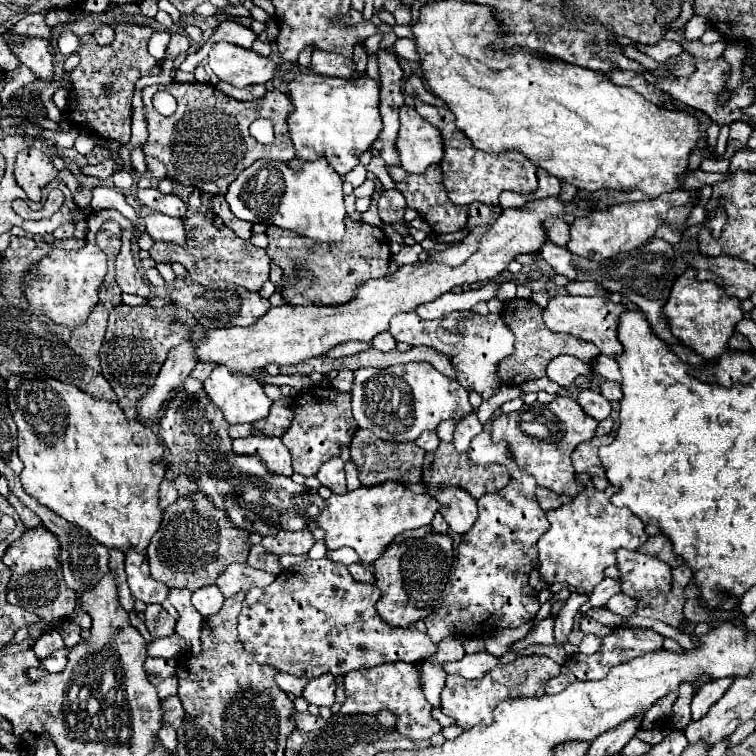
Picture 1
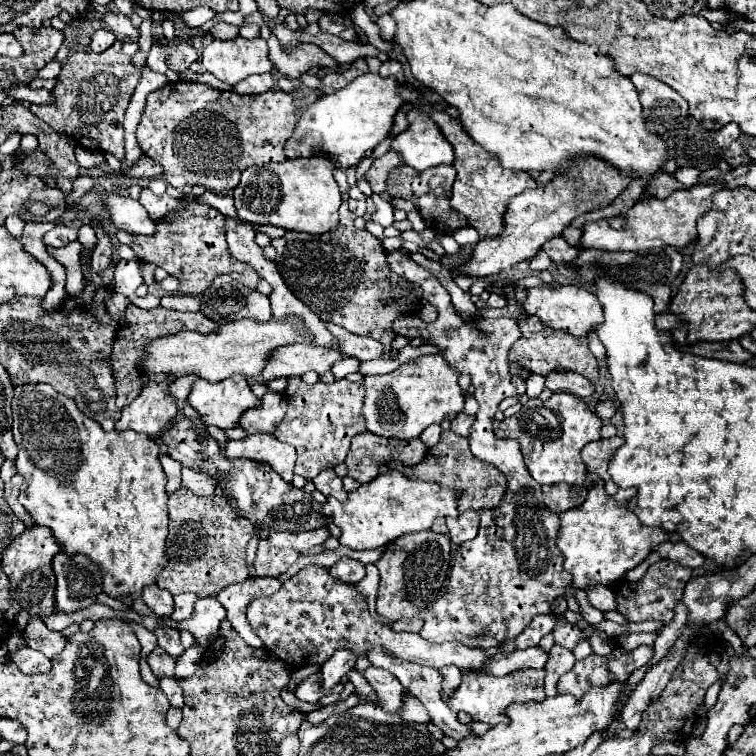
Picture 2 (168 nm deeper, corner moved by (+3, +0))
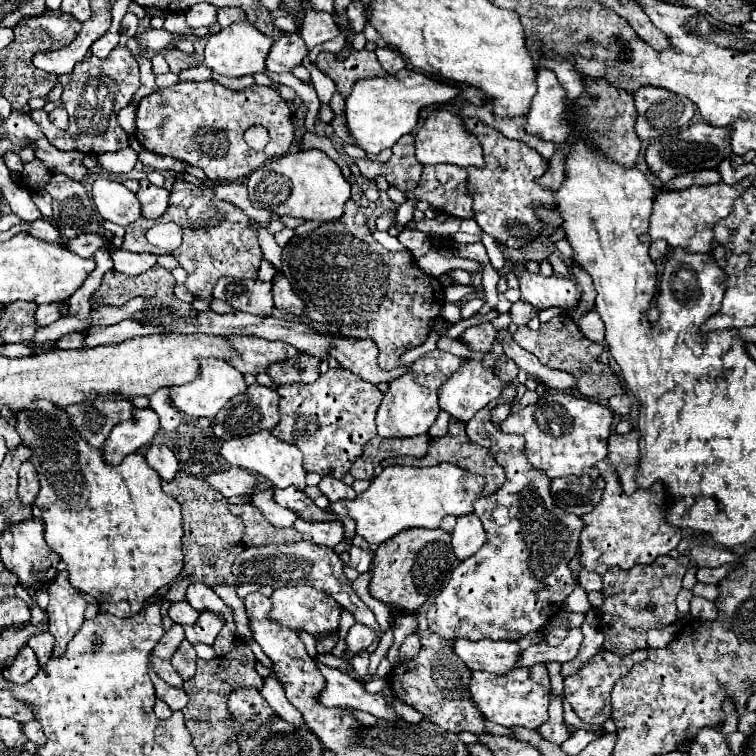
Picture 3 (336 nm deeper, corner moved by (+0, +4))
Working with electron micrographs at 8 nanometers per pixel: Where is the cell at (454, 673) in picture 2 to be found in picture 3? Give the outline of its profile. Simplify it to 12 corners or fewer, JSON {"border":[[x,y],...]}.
{"border":[[418,631],[414,659],[386,677],[394,697],[444,731],[482,735],[472,671],[452,639]]}

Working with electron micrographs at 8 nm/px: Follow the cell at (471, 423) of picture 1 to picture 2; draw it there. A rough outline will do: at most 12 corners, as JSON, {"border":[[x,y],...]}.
{"border":[[459,413],[451,421],[451,429],[467,437],[475,415]]}

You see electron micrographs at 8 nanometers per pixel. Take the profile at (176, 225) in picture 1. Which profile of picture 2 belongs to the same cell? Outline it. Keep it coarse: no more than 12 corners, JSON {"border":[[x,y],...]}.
{"border":[[121,195],[103,197],[111,221],[133,235],[153,235],[157,221]]}

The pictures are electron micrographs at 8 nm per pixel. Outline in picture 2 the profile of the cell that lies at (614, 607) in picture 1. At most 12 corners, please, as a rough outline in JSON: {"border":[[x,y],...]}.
{"border":[[607,587],[587,591],[599,611],[615,611],[615,595]]}

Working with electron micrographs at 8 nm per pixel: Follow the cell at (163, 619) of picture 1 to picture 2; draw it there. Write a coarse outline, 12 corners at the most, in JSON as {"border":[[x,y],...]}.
{"border":[[159,625],[153,633],[169,655],[183,653],[177,629]]}

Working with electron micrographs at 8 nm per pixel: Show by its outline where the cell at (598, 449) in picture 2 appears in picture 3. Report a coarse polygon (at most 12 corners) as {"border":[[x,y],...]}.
{"border":[[640,431],[610,435],[608,459],[626,493],[638,489]]}

